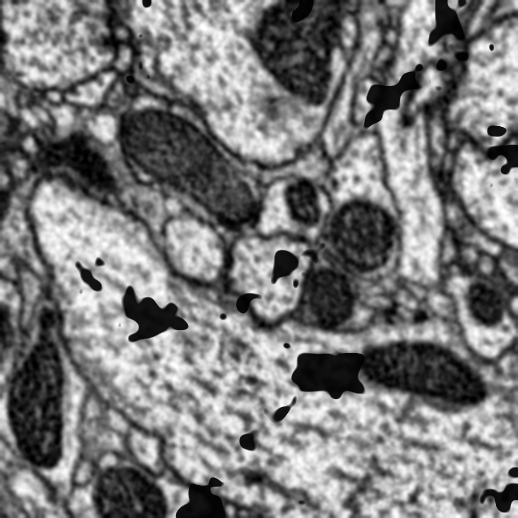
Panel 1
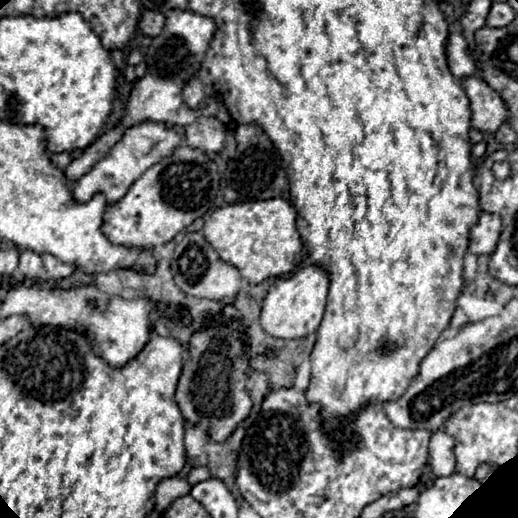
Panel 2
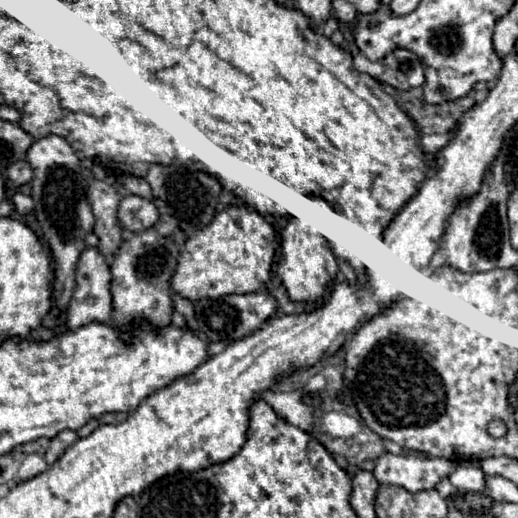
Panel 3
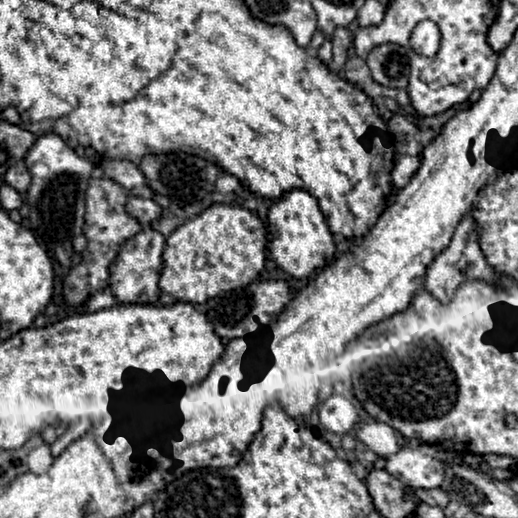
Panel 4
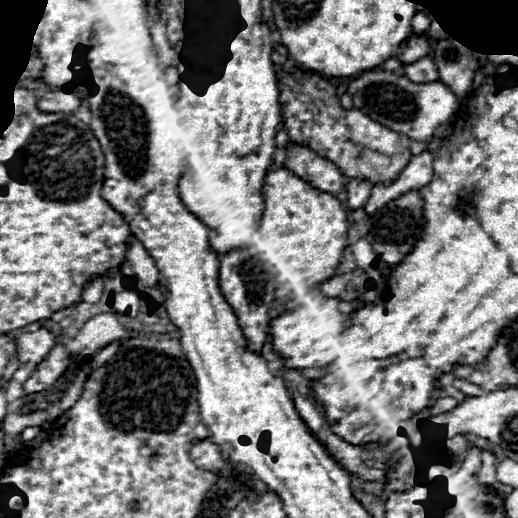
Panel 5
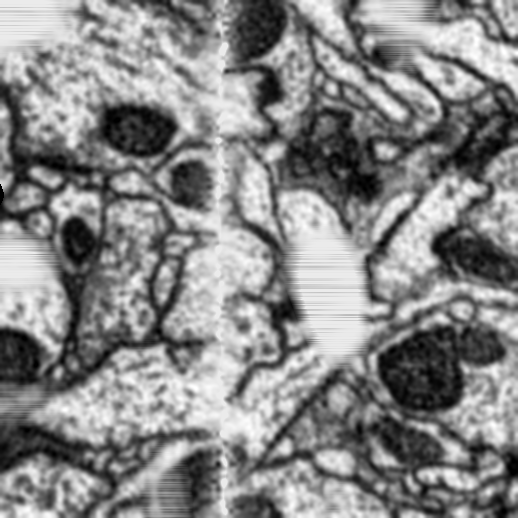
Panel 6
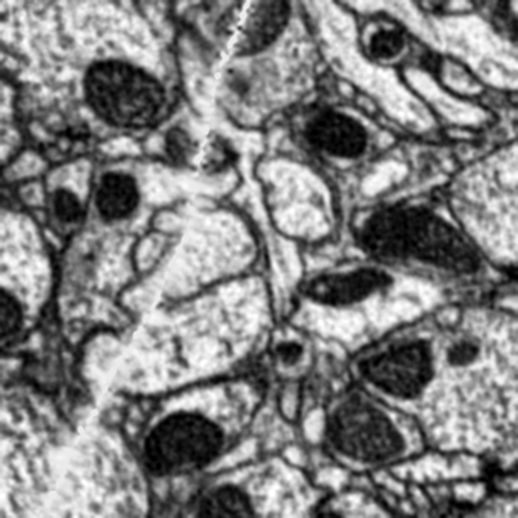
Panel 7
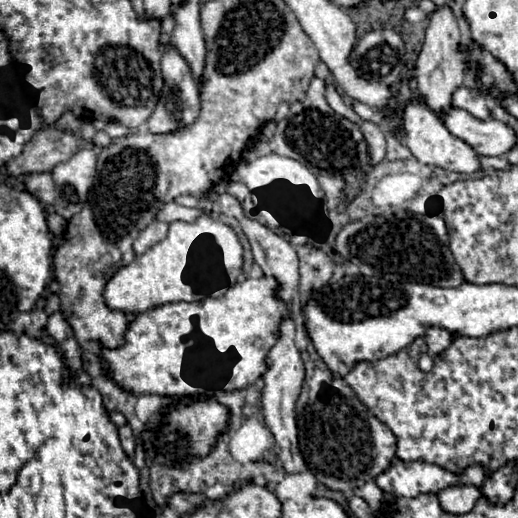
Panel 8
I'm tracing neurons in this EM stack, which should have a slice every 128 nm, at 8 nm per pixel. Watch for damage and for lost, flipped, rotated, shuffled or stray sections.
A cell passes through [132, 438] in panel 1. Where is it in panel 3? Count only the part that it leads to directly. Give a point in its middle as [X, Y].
[404, 71]

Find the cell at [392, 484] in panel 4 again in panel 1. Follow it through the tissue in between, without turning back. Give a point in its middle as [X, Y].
[121, 62]

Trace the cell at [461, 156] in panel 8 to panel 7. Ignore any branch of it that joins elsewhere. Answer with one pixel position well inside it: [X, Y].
[337, 34]

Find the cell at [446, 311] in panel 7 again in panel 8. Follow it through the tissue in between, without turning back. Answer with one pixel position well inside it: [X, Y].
[438, 341]

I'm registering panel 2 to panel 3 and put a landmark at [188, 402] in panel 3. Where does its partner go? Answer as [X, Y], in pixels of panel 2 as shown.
[120, 309]

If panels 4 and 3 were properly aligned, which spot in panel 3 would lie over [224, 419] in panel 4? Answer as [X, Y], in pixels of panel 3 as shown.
[210, 432]

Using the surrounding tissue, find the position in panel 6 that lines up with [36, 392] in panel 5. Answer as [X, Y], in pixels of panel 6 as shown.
[461, 476]

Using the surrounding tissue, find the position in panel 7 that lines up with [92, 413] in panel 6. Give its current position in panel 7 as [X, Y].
[67, 382]

